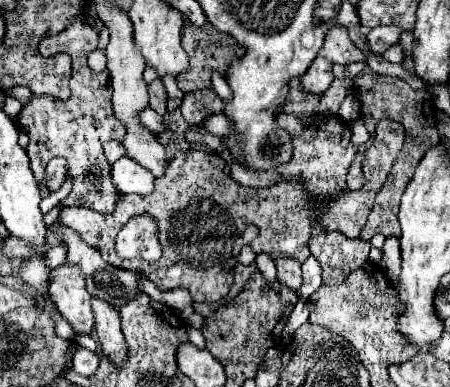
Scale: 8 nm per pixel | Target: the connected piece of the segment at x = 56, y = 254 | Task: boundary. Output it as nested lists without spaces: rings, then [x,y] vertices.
[[[54,246],[44,254],[44,264],[48,268],[56,268],[66,262],[66,246]]]

